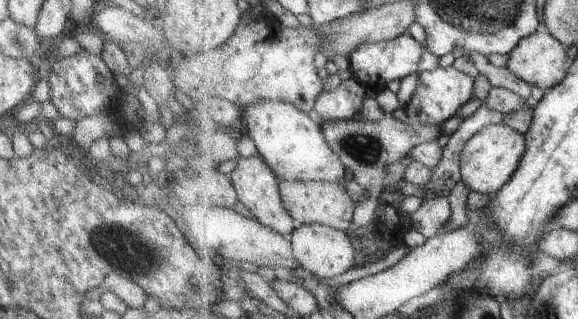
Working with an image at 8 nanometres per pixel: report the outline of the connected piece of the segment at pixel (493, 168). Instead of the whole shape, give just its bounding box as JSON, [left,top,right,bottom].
[462,123,526,196]

